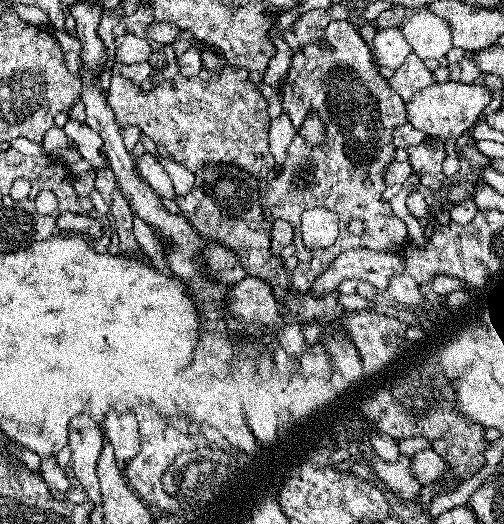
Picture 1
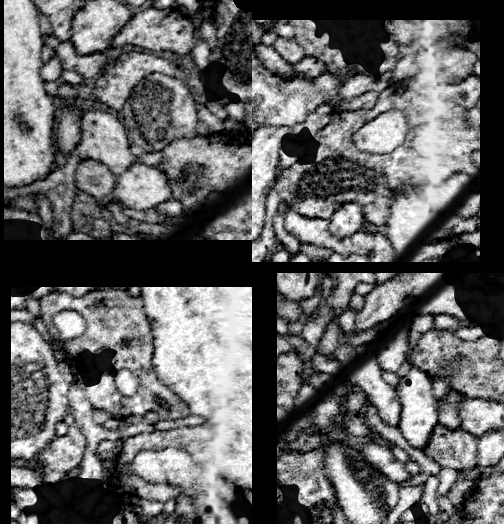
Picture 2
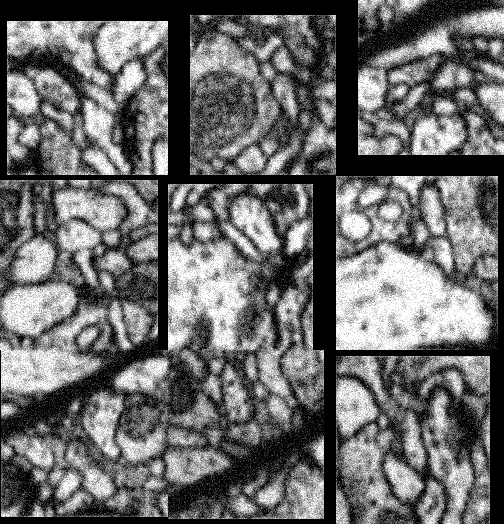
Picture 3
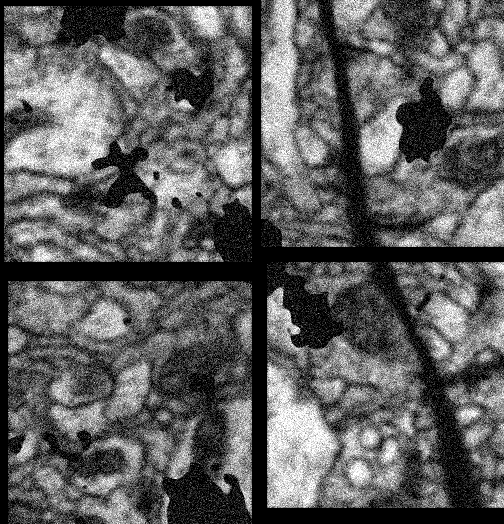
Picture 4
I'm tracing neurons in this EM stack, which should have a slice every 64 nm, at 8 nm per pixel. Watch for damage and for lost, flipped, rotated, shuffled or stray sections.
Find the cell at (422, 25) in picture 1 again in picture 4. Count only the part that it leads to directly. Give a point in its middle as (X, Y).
(455, 87)

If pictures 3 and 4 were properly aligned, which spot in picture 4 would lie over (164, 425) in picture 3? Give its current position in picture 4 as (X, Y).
(86, 359)

